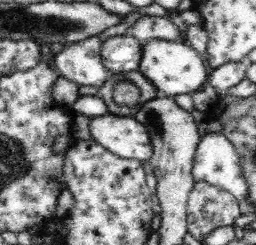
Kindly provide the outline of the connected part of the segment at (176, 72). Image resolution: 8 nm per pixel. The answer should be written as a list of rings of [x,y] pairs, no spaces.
[[[163,38],[141,42],[137,70],[153,84],[159,94],[169,97],[202,91],[210,71],[204,58],[190,44]]]

